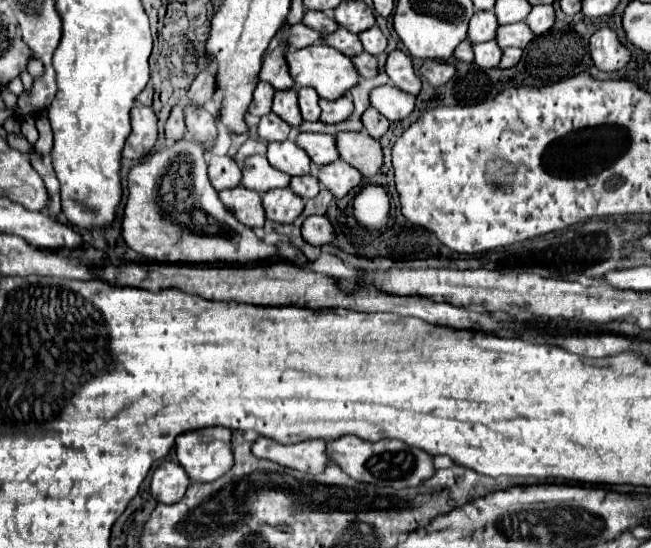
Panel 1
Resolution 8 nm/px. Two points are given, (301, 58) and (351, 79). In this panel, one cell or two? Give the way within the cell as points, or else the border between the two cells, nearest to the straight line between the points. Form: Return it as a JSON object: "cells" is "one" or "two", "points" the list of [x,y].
{"cells":"one","points":[[307,68],[334,71]]}

